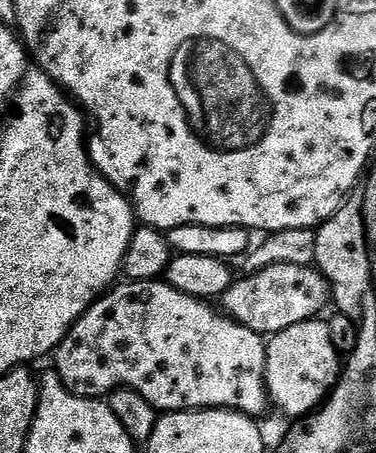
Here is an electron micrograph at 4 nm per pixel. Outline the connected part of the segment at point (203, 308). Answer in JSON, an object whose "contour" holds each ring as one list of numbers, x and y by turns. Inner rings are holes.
{"contour":[[164,279,135,280,118,283,112,290,106,292,100,300,94,302,77,320,73,329,67,333,65,340,56,350,57,365,55,365,55,371,60,376,67,391,76,396,105,398,119,388,129,388,131,391,137,391,141,394,161,414,166,412,195,412,202,408,228,408,230,412,241,412,245,416,261,418,261,415,271,408,269,392,265,386,265,367,268,358,266,345,266,337,259,335,255,330,247,330,247,326,235,322,224,312,214,307,212,303,196,300,194,296,188,296,175,290]]}

